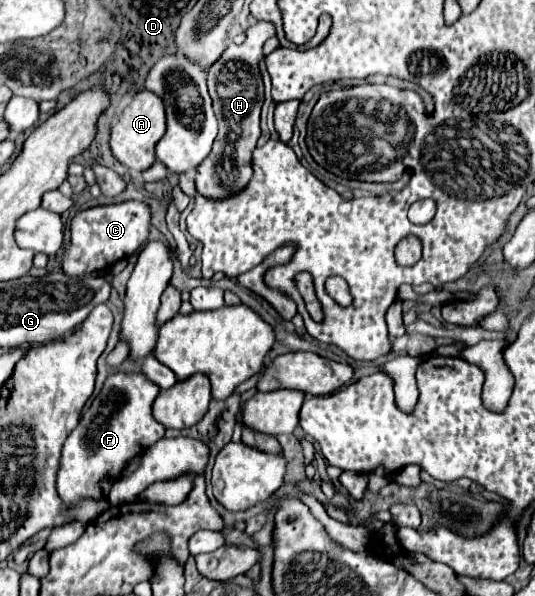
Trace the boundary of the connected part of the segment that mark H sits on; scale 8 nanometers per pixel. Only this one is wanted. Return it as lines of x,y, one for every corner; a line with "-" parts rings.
256,23
248,27
242,45
228,45
222,59
208,71
208,91
214,101
214,113
220,123
220,133
210,155
196,169
196,189
206,199
228,199
242,191
252,179
252,151
260,137
260,109
264,103
264,85
260,75
262,45
274,37
272,23

